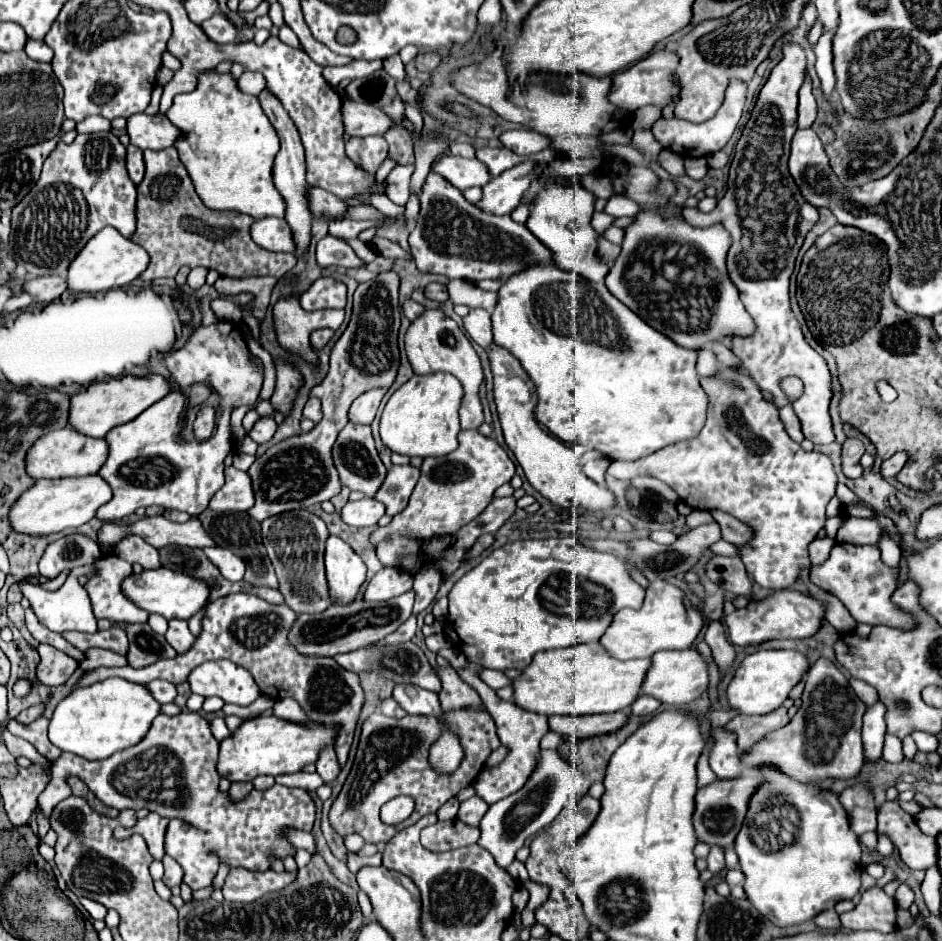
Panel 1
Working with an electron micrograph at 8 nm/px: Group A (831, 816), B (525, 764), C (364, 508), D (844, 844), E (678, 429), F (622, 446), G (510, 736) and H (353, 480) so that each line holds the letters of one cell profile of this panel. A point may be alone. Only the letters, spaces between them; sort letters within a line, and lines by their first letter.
A D
B G
C
E F
H

